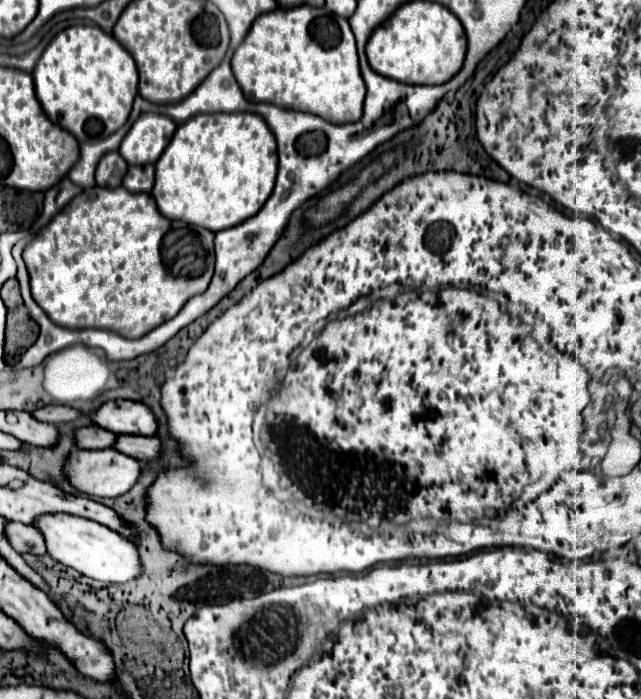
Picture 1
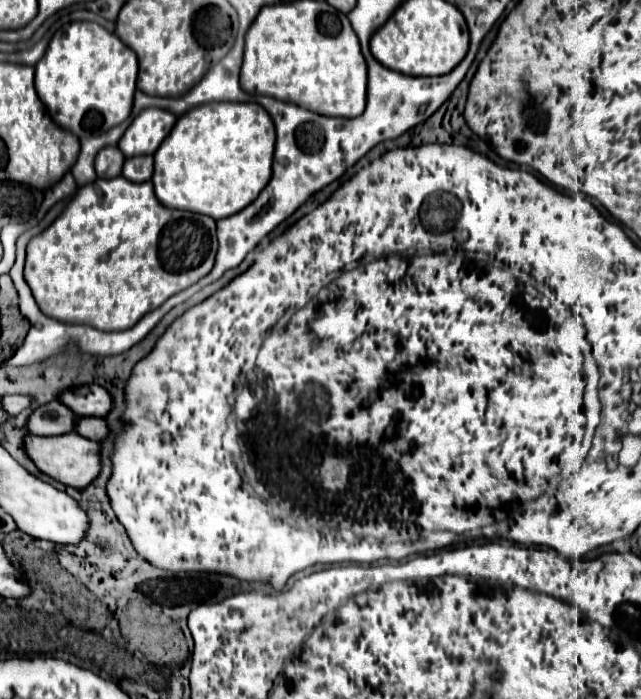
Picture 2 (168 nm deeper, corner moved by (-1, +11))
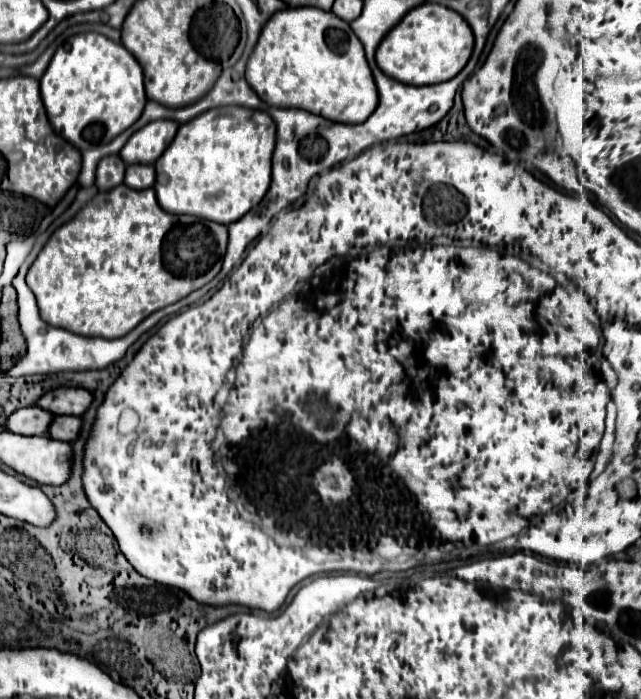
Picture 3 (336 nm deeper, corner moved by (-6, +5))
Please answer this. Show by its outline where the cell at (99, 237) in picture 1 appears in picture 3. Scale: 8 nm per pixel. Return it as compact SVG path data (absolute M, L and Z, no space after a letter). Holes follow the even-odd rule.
M122 183L122 185L118 185L118 187L110 189L110 191L98 193L82 211L78 211L78 215L72 221L68 221L58 231L54 231L54 235L48 239L48 243L44 245L44 249L40 251L40 255L36 257L32 267L28 269L26 283L32 289L32 293L36 295L40 315L42 315L42 319L46 319L46 323L50 323L54 327L66 327L66 331L74 331L74 333L80 333L80 335L118 339L118 337L130 333L142 319L146 319L154 311L164 309L166 305L172 305L172 303L184 299L186 295L190 295L192 291L196 291L196 289L204 287L206 283L210 283L218 275L218 271L222 269L222 257L226 253L226 245L228 245L228 227L226 225L220 225L220 223L214 223L214 221L206 221L202 217L166 213L158 205L156 193L152 189L136 191L136 189L130 189L130 187L126 187Z

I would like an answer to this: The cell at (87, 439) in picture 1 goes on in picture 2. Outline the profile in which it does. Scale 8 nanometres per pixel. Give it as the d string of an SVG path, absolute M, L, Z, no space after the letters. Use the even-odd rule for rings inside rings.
M59 401L35 409L35 413L29 419L29 431L33 435L45 435L45 437L71 433L75 431L75 425L77 425L77 415Z

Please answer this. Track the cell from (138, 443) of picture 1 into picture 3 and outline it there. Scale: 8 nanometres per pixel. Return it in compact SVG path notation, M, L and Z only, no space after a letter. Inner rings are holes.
M58 415L52 419L52 423L48 427L48 437L72 443L78 437L78 431L80 431L80 417Z

